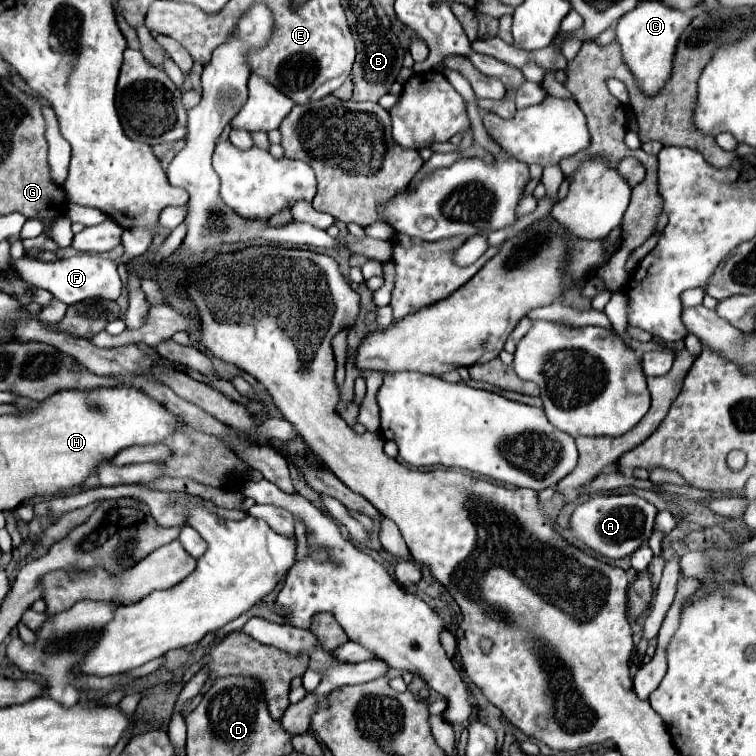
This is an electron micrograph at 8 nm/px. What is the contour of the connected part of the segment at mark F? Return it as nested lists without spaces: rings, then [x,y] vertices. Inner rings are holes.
[[[76,254],[72,258],[44,262],[38,259],[27,259],[27,261],[10,260],[12,270],[20,274],[24,282],[36,288],[44,288],[54,294],[54,298],[66,302],[66,304],[78,304],[88,298],[106,298],[116,302],[116,298],[122,292],[122,280],[116,270],[116,262],[106,260],[98,254]]]

